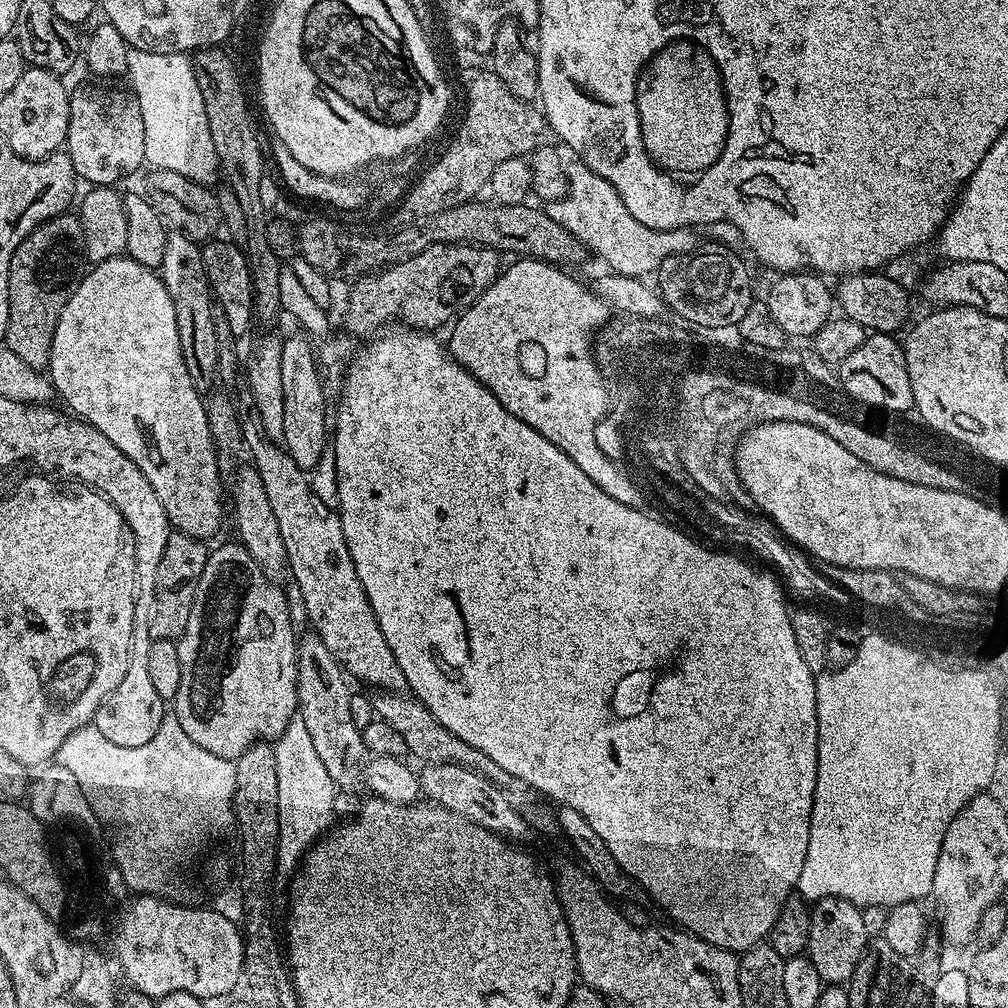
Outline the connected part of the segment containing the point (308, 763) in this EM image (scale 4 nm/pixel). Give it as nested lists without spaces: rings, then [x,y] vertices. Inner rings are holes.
[[[297,712],[273,745],[278,779],[278,858],[277,873],[291,877],[300,866],[304,853],[333,825],[338,789],[313,747],[304,719]]]

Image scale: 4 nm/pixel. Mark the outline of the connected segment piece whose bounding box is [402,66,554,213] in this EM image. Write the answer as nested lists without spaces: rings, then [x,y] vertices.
[[[485,66],[485,68],[468,68],[465,70],[464,96],[466,99],[468,99],[468,105],[466,105],[464,108],[464,121],[461,122],[460,129],[458,129],[456,132],[456,137],[454,137],[453,140],[449,142],[448,149],[446,149],[445,152],[442,153],[441,156],[438,157],[437,160],[434,161],[433,164],[430,165],[429,168],[426,169],[425,172],[417,178],[416,185],[414,185],[413,188],[409,190],[409,192],[407,189],[407,191],[403,193],[402,199],[406,201],[407,210],[409,210],[409,212],[428,213],[436,212],[437,209],[445,212],[446,210],[450,210],[459,204],[467,204],[469,202],[475,201],[477,197],[479,197],[476,195],[478,195],[479,192],[483,190],[483,188],[485,191],[485,189],[489,187],[494,170],[498,170],[498,166],[502,166],[502,162],[527,157],[529,154],[537,152],[539,148],[549,147],[549,145],[553,143],[554,137],[552,134],[552,128],[548,125],[548,120],[545,118],[543,111],[541,111],[541,109],[537,107],[535,103],[529,102],[527,100],[520,100],[519,98],[515,97],[514,94],[512,94],[510,90],[506,88],[502,80],[498,78],[498,74],[493,72],[491,67]]]

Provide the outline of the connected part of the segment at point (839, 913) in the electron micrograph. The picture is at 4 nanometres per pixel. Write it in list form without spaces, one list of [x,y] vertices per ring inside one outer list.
[[[822,898],[811,905],[810,938],[806,955],[814,962],[814,970],[818,970],[820,979],[825,985],[847,985],[848,979],[854,974],[858,962],[867,948],[869,937],[862,926],[860,905],[846,902],[846,898]]]

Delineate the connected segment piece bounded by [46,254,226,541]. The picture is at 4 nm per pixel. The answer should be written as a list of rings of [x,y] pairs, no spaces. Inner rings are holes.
[[[127,254],[92,264],[70,294],[70,302],[62,306],[46,372],[55,395],[68,403],[67,411],[102,430],[146,474],[175,531],[207,541],[219,530],[224,508],[226,512],[226,488],[220,485],[222,473],[216,461],[208,410],[205,401],[200,401],[201,389],[186,370],[174,302],[166,294],[159,271],[140,265]]]

